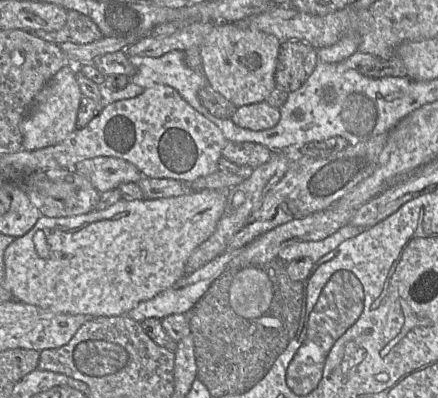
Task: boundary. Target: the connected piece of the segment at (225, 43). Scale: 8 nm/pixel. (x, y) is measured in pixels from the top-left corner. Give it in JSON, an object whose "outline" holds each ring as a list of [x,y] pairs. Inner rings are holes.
{"outline":[[[215,22],[214,28],[200,45],[202,71],[208,84],[231,103],[239,106],[264,102],[275,88],[275,71],[281,41],[274,35],[240,26],[235,22]]]}

